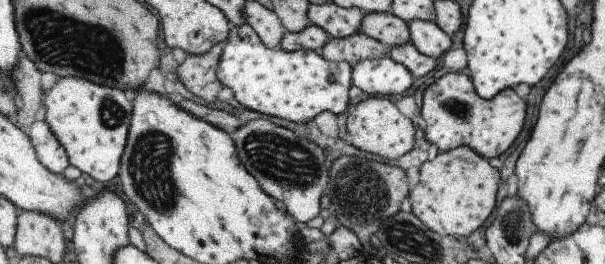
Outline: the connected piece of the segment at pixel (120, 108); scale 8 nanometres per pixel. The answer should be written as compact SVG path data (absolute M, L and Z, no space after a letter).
M59 76L54 85L42 94L45 103L45 122L50 131L65 148L71 165L80 169L84 175L106 184L113 177L117 177L120 170L122 155L127 143L132 101L121 88L103 87L96 83L89 83L88 79L75 76Z

